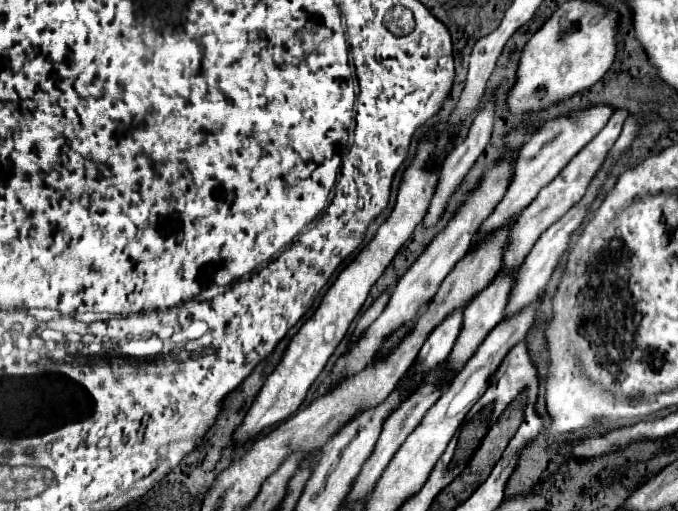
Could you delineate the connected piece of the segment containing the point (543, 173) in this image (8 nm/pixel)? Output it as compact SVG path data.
M594 104L594 106L588 106L588 108L582 108L582 110L572 110L564 116L558 116L554 120L548 120L526 144L524 148L520 150L520 156L518 156L518 162L516 162L516 172L514 172L514 178L512 178L512 184L506 192L506 196L502 198L502 202L496 206L496 210L488 216L488 220L480 226L480 232L476 236L476 240L506 224L510 218L516 218L518 212L522 208L526 208L536 196L538 192L550 184L558 174L560 170L606 126L608 118L612 116L614 108L610 104Z

